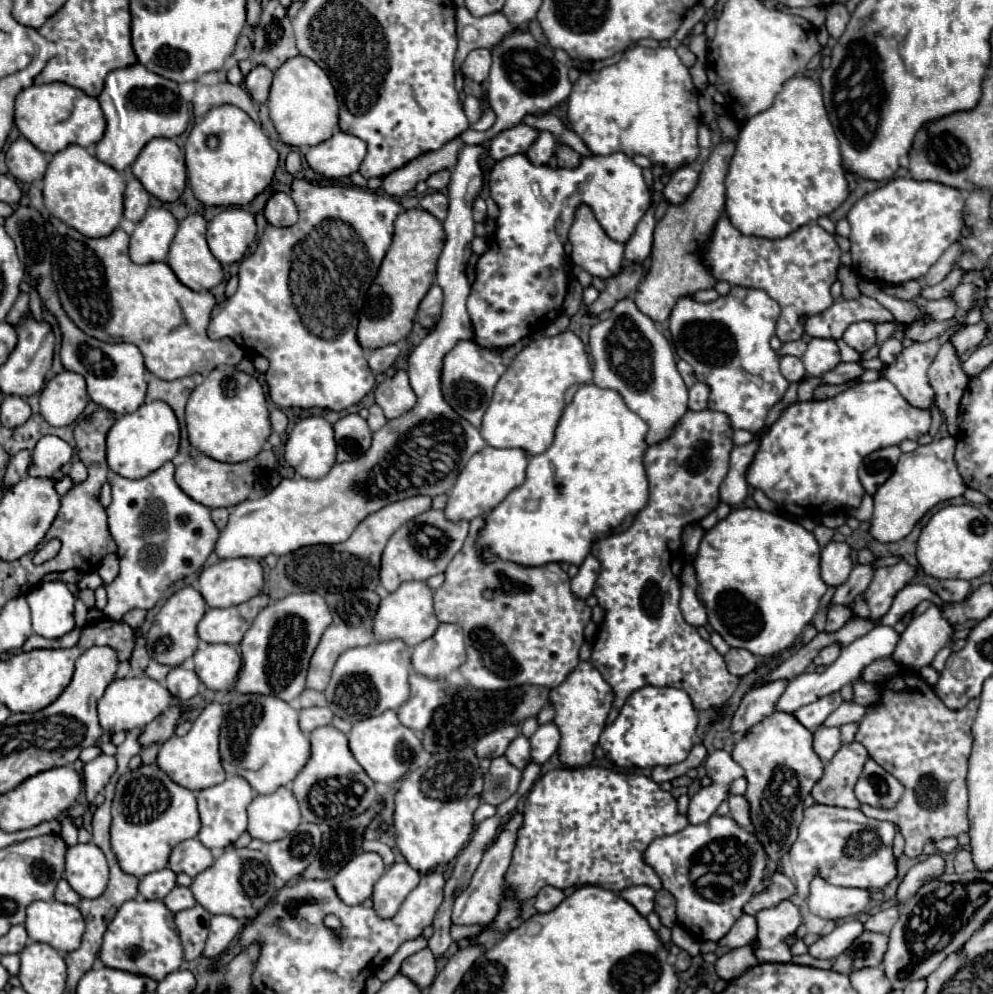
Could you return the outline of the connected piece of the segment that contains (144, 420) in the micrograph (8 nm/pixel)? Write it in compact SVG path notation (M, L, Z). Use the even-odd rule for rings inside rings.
M160 400L146 402L136 412L120 416L110 428L106 436L108 468L124 478L144 478L176 456L178 442L180 442L180 426L176 422L172 408Z

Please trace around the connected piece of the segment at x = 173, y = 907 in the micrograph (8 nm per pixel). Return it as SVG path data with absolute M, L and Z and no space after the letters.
M176 886L162 902L168 906L170 912L180 912L180 910L196 906L196 900L194 900L190 888L184 888L184 886Z

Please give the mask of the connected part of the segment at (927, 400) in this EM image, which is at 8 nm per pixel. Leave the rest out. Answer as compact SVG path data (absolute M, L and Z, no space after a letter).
M938 338L930 342L914 342L908 346L894 364L886 366L884 370L866 370L860 380L878 380L878 378L888 378L898 392L906 398L910 406L916 406L920 410L930 410L934 406L934 388L928 380L928 368L932 360L936 358L940 350Z

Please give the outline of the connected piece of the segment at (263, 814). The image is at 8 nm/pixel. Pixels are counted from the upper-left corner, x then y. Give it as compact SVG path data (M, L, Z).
M290 788L256 796L248 806L248 834L262 842L286 838L300 824L298 802Z

